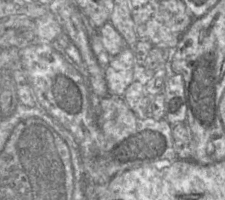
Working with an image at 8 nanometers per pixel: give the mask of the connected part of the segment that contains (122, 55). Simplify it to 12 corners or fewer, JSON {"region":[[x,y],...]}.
{"region":[[127,46],[104,68],[108,96],[122,97],[134,79]]}

